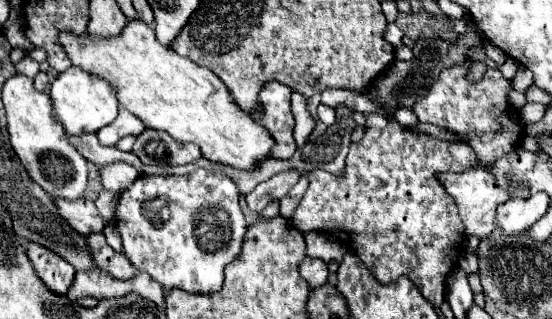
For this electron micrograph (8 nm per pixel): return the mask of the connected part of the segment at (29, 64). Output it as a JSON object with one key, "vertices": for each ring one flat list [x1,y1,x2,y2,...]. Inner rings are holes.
{"vertices":[[24,56,24,58,16,64,16,70,22,72,22,74,26,74,26,76,32,76,32,78,34,78,40,68,38,68,38,62,36,60,33,60,30,56]]}

